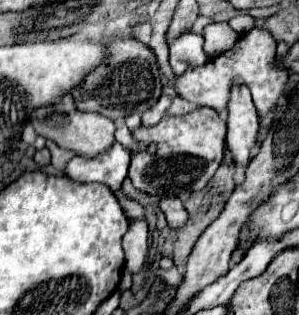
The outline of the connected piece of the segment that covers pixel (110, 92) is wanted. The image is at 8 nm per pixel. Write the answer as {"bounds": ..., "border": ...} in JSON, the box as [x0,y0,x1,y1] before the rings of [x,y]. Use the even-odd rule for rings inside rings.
{"bounds":[72,39,162,119],"border":[[[114,39],[114,43],[110,43],[108,63],[98,67],[98,71],[92,71],[72,95],[78,109],[94,111],[108,119],[124,119],[132,113],[144,113],[162,95],[162,77],[154,51],[136,39]]]}

